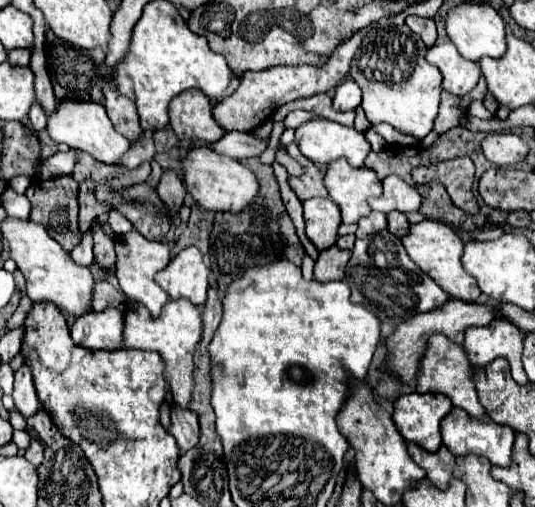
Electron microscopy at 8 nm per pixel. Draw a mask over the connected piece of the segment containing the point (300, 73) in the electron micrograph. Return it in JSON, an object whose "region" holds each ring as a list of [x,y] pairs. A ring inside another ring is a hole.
{"region":[[[368,27],[368,29],[362,29],[362,31],[358,31],[352,39],[348,39],[348,41],[344,41],[344,43],[340,43],[340,47],[332,53],[332,57],[328,59],[328,63],[326,65],[322,65],[322,67],[314,67],[314,65],[298,65],[298,67],[272,67],[272,69],[266,69],[266,71],[248,71],[246,75],[242,75],[240,77],[240,85],[238,85],[238,89],[230,95],[230,97],[226,97],[224,101],[220,101],[214,109],[212,109],[212,113],[214,113],[214,119],[226,129],[226,131],[254,131],[264,119],[268,119],[280,105],[284,105],[284,103],[290,103],[290,101],[294,101],[294,99],[302,99],[302,97],[312,97],[312,95],[318,95],[318,93],[326,93],[326,91],[330,91],[330,89],[334,89],[346,75],[348,75],[348,69],[350,69],[350,61],[352,61],[352,57],[354,57],[354,53],[356,53],[356,49],[360,47],[360,37],[366,33],[366,31],[370,31],[372,27]]]}

